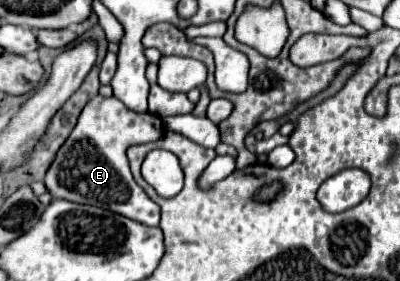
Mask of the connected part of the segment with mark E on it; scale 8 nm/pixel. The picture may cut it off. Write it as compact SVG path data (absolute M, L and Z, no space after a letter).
M96 95L96 99L90 99L82 109L70 139L66 139L64 147L60 147L44 183L56 199L98 205L148 227L158 227L160 207L146 193L142 193L142 187L134 181L126 151L140 143L158 141L164 131L166 127L158 115L150 115L148 111L136 113L114 97L106 99Z

